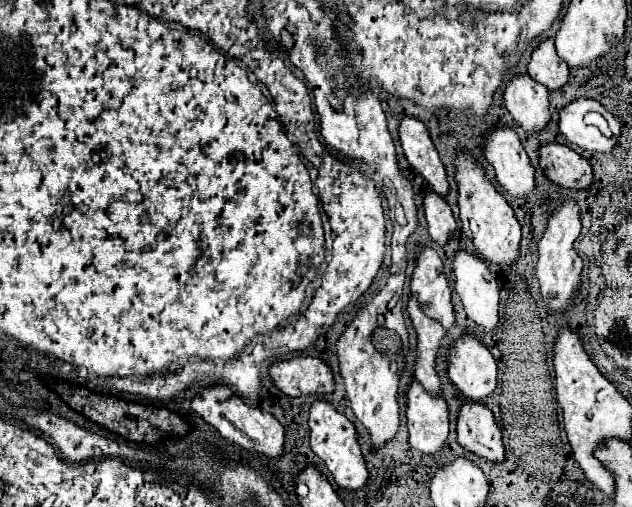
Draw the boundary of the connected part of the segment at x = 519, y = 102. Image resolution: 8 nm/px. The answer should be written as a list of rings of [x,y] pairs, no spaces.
[[[527,73],[515,75],[503,91],[507,111],[525,131],[541,131],[549,123],[547,87],[535,83]]]

